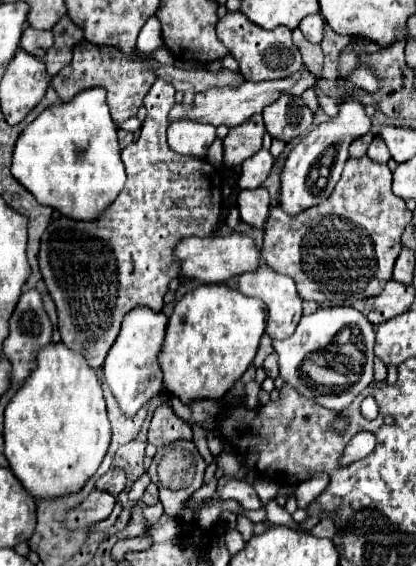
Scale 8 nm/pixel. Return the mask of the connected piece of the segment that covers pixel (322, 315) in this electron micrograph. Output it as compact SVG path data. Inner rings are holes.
M323 307L317 309L313 315L301 317L295 333L283 341L273 341L273 349L277 353L279 361L279 375L285 383L293 385L301 395L307 399L313 399L321 403L327 409L343 411L371 381L373 381L373 345L375 345L375 331L369 319L353 309L353 307ZM309 353L323 353L327 361L333 361L333 365L345 365L353 375L357 375L355 383L341 385L335 389L329 389L325 385L317 385L309 379L309 375L301 373L303 359L309 357Z

